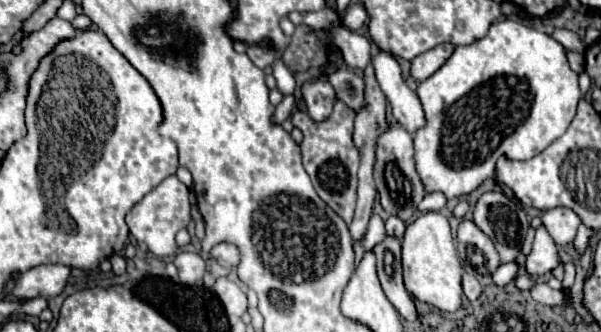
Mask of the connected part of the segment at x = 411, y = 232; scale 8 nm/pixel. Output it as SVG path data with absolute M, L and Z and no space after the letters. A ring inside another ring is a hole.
M436 211L422 213L422 215L418 215L416 221L412 221L406 227L406 233L404 233L404 239L402 239L402 267L404 267L404 285L412 293L414 299L430 303L436 309L450 311L450 313L460 307L460 303L462 303L460 279L462 279L464 269L462 269L460 257L458 257L456 247L454 247L454 239L452 239L452 233L450 233L450 223L442 213L436 213Z

